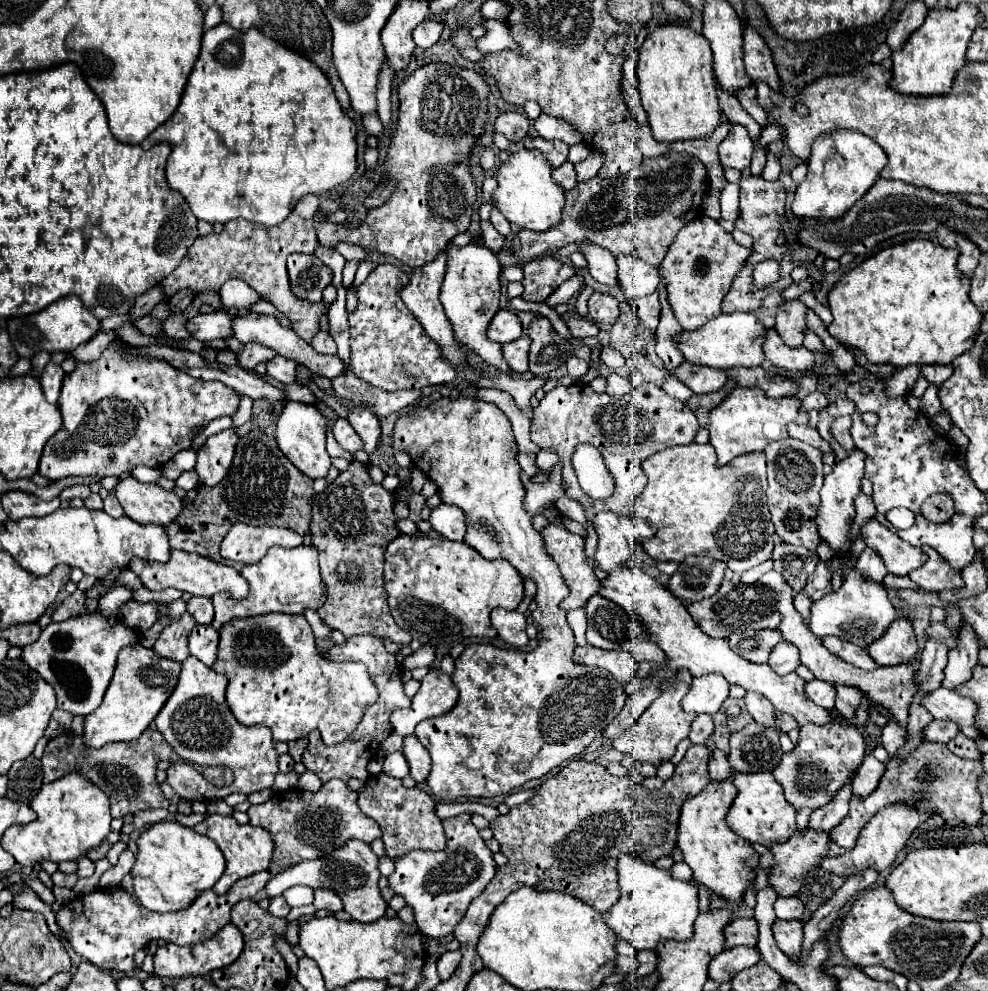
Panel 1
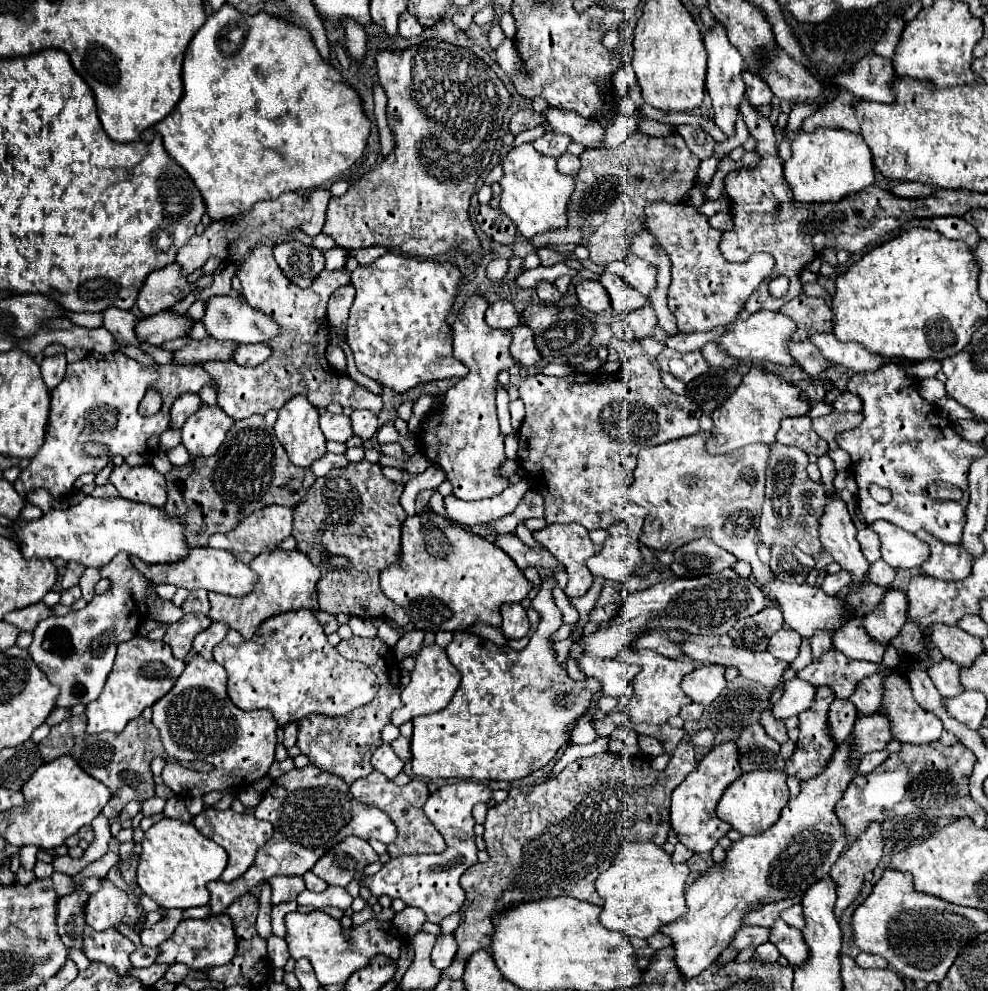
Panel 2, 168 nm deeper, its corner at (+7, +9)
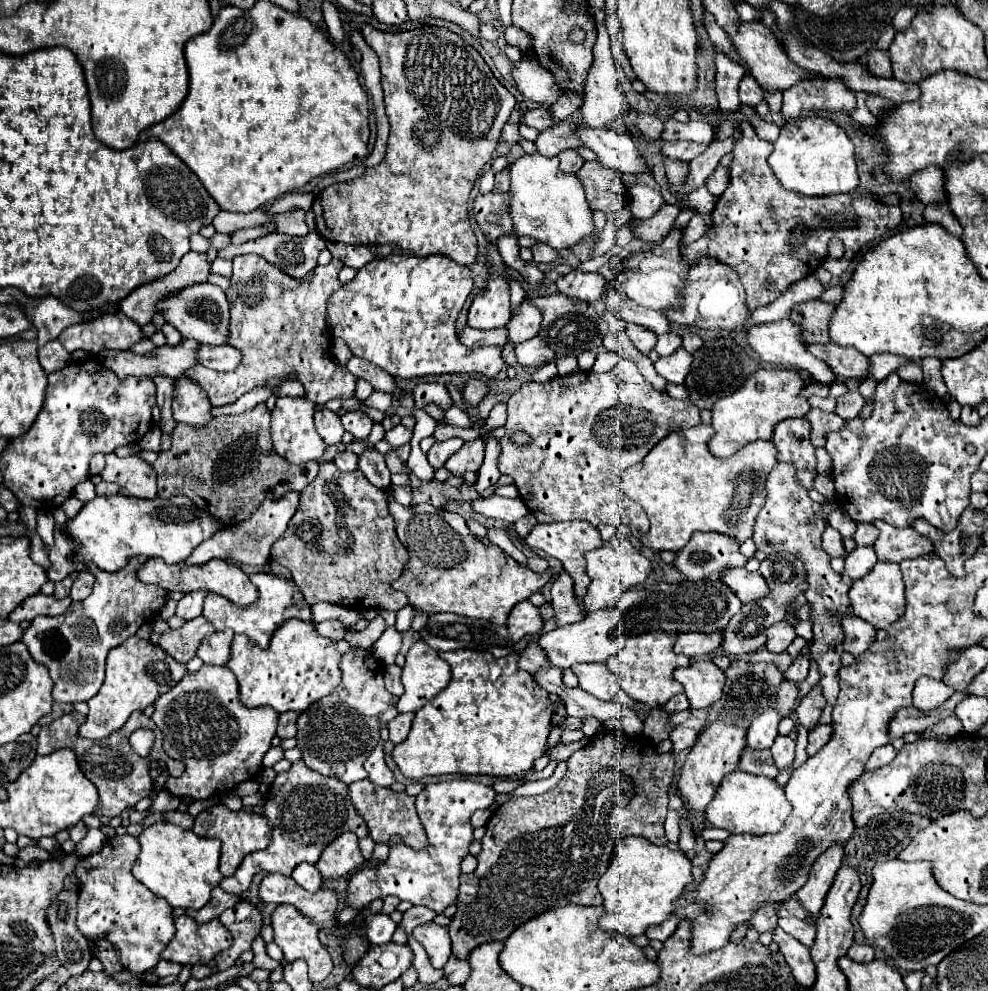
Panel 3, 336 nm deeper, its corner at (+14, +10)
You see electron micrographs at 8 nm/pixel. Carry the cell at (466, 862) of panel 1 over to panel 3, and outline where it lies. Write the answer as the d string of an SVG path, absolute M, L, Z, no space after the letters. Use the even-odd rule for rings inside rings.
M454 778L446 782L428 784L416 796L416 810L424 826L429 842L426 848L414 850L400 842L398 838L390 844L390 856L386 862L360 870L352 876L348 886L348 904L352 908L362 908L376 898L388 894L408 900L412 904L422 904L436 914L442 914L444 908L456 902L460 886L460 862L468 856L468 846L474 840L474 828L470 826L470 816L478 808L490 808L496 792L490 786L478 784L474 780Z

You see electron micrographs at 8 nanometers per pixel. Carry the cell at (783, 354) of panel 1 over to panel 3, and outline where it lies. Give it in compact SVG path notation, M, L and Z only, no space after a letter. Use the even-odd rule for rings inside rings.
M814 344L808 348L816 358L822 358L836 376L844 378L866 378L870 374L870 360L854 348L828 344Z

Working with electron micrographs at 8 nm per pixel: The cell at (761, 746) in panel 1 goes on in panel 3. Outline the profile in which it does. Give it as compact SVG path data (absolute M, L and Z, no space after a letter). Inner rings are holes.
M744 750L742 758L740 758L740 770L750 772L750 774L764 774L768 778L778 776L778 770L770 758L770 750L760 750L760 752Z

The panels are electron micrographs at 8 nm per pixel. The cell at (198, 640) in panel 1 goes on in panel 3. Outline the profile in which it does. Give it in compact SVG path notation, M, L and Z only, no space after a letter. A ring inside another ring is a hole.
M232 630L224 632L214 632L210 638L202 642L198 648L198 656L202 658L204 664L214 664L214 666L226 666L230 660L230 642L234 638Z

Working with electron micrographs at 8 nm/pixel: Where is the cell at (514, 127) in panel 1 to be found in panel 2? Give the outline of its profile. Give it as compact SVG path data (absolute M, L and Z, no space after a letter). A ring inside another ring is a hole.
M517 111L511 121L509 121L509 131L513 135L525 131L525 129L531 129L531 127L537 127L539 123L543 123L545 117L541 113L535 113L535 111Z

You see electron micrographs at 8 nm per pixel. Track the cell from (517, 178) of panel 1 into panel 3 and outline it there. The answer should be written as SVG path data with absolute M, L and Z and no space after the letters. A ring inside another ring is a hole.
M526 154L510 166L510 216L518 236L532 236L556 250L568 250L594 234L592 210L584 196L584 186L576 174L566 174L558 168L558 158Z

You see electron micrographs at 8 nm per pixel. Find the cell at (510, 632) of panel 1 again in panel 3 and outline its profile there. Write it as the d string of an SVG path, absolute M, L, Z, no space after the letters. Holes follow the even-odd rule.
M524 600L512 608L506 626L514 644L520 642L522 638L528 638L528 642L536 642L540 638L544 620L540 616L540 610L528 600Z

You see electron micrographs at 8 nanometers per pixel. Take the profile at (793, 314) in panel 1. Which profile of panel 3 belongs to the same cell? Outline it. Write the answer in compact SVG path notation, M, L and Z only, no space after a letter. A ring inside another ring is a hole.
M812 300L806 304L798 304L790 318L794 324L804 328L804 340L808 344L826 344L830 342L830 334L828 334L828 322L830 316L836 308L832 304L820 302L820 300Z

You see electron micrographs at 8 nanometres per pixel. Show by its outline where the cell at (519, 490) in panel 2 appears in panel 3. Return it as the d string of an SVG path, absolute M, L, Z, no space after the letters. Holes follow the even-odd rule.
M490 496L490 498L474 500L474 512L514 524L516 520L524 518L530 510L522 502L522 498L510 500L510 498L502 498L502 496Z

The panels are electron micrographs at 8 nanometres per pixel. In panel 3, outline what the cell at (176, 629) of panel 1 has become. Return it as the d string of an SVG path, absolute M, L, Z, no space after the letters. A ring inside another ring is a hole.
M198 616L194 620L188 620L178 630L170 630L168 628L160 636L160 642L158 644L176 662L186 664L188 660L192 660L196 656L196 650L202 644L202 640L206 640L212 632L214 632L214 626L210 626L210 622L206 622L204 616Z

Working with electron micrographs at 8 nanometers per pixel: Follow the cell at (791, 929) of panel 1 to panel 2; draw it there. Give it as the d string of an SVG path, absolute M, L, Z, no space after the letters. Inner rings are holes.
M777 919L773 927L769 929L769 941L779 949L779 953L791 963L801 965L807 959L807 945L803 941L803 935L799 929L789 927L783 919Z

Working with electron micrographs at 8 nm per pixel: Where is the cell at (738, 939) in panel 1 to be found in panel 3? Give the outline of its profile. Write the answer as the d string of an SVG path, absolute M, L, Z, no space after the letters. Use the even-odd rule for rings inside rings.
M790 898L784 902L784 906L778 910L778 916L796 916L796 918L810 918L810 914L806 914L806 910L802 910L802 904L798 904L798 898Z

